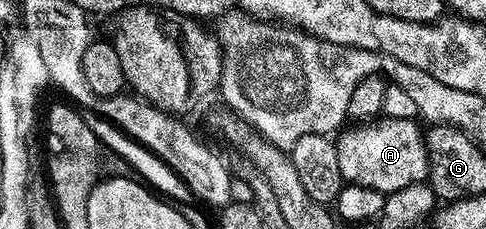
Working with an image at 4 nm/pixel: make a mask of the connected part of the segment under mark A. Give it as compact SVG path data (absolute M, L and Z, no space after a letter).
M381 117L376 121L355 125L351 131L342 130L336 136L335 144L339 173L342 174L344 182L354 187L370 187L386 193L407 189L407 185L426 182L431 175L429 151L425 148L422 128L417 128L417 125L411 119Z

